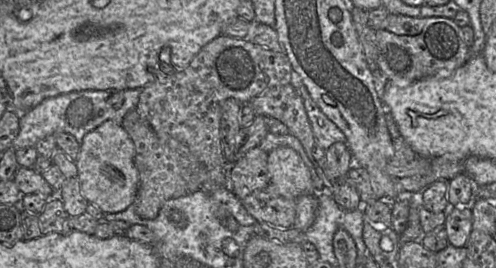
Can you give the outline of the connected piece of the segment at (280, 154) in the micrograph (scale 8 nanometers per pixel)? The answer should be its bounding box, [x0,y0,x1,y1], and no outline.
[267,146,317,199]

